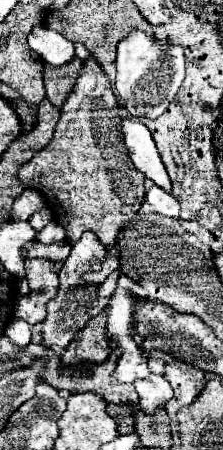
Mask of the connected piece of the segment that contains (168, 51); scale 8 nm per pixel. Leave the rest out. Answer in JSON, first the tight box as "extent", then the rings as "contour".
{"extent":[115,31,185,119],"contour":[[[131,31],[129,37],[119,41],[115,65],[117,65],[115,93],[131,117],[153,119],[155,115],[163,113],[163,109],[169,105],[185,77],[183,49],[171,43],[157,41],[155,37],[149,37],[143,31]]]}

